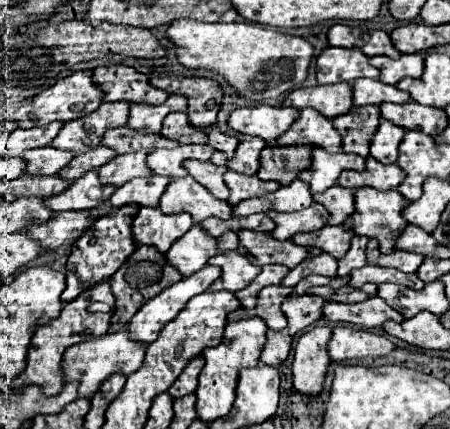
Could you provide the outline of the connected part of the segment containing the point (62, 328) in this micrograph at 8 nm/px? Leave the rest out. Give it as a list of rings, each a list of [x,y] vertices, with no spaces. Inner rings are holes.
[[[100,281],[96,285],[92,285],[90,289],[86,289],[84,293],[80,293],[74,301],[66,303],[62,313],[52,319],[50,323],[46,325],[40,325],[32,337],[32,345],[30,345],[30,353],[28,353],[28,367],[26,371],[14,381],[14,389],[22,389],[26,387],[28,383],[36,383],[40,387],[44,387],[44,393],[46,395],[56,395],[62,391],[64,387],[64,369],[62,369],[62,357],[64,357],[64,351],[78,343],[78,341],[84,341],[86,337],[98,337],[98,333],[106,333],[108,327],[110,327],[110,317],[112,313],[90,313],[88,311],[88,305],[92,301],[104,301],[108,305],[114,303],[114,295],[110,291],[110,285],[108,281]]]

